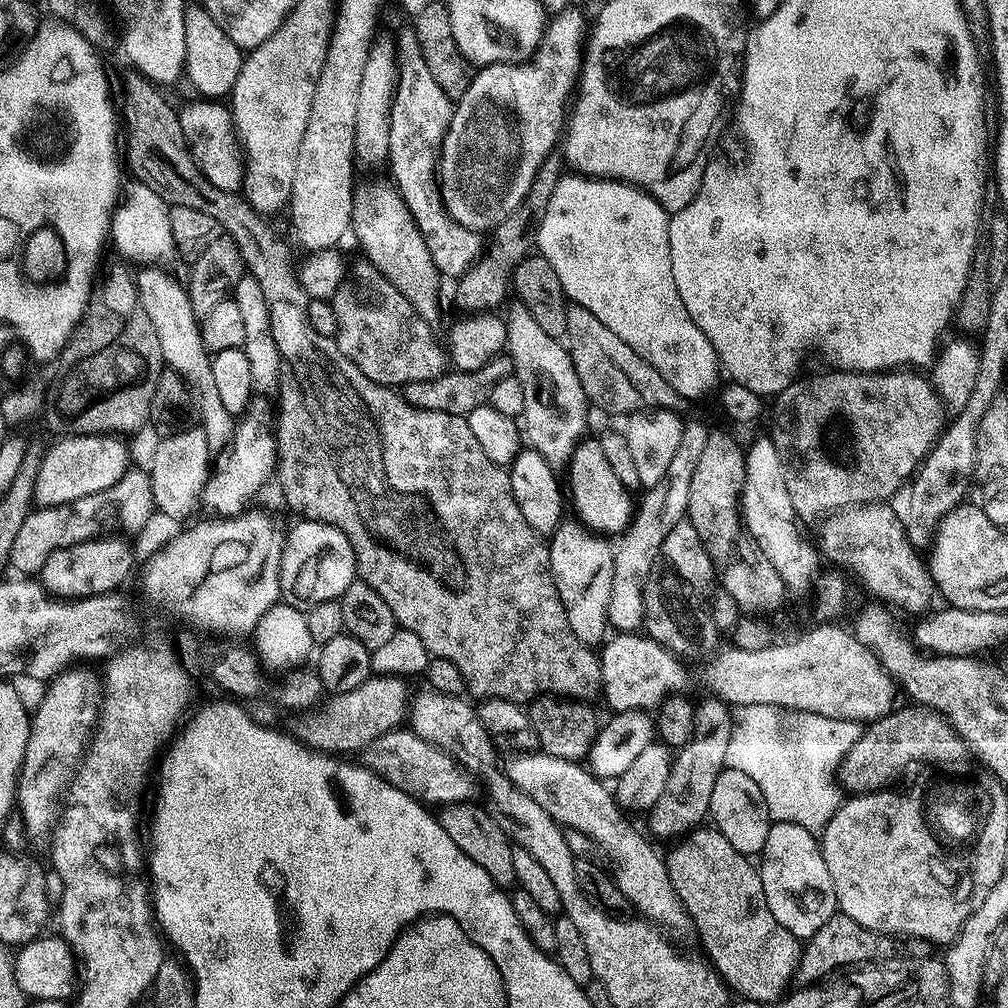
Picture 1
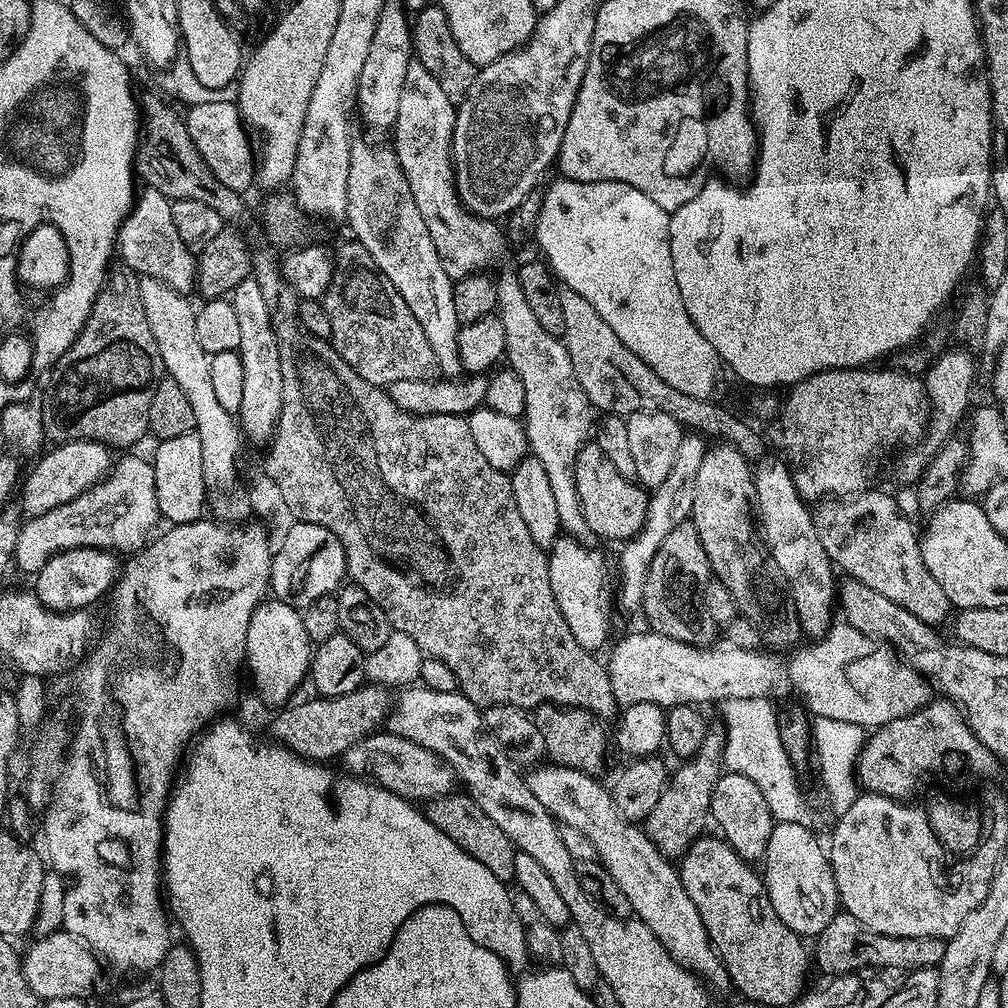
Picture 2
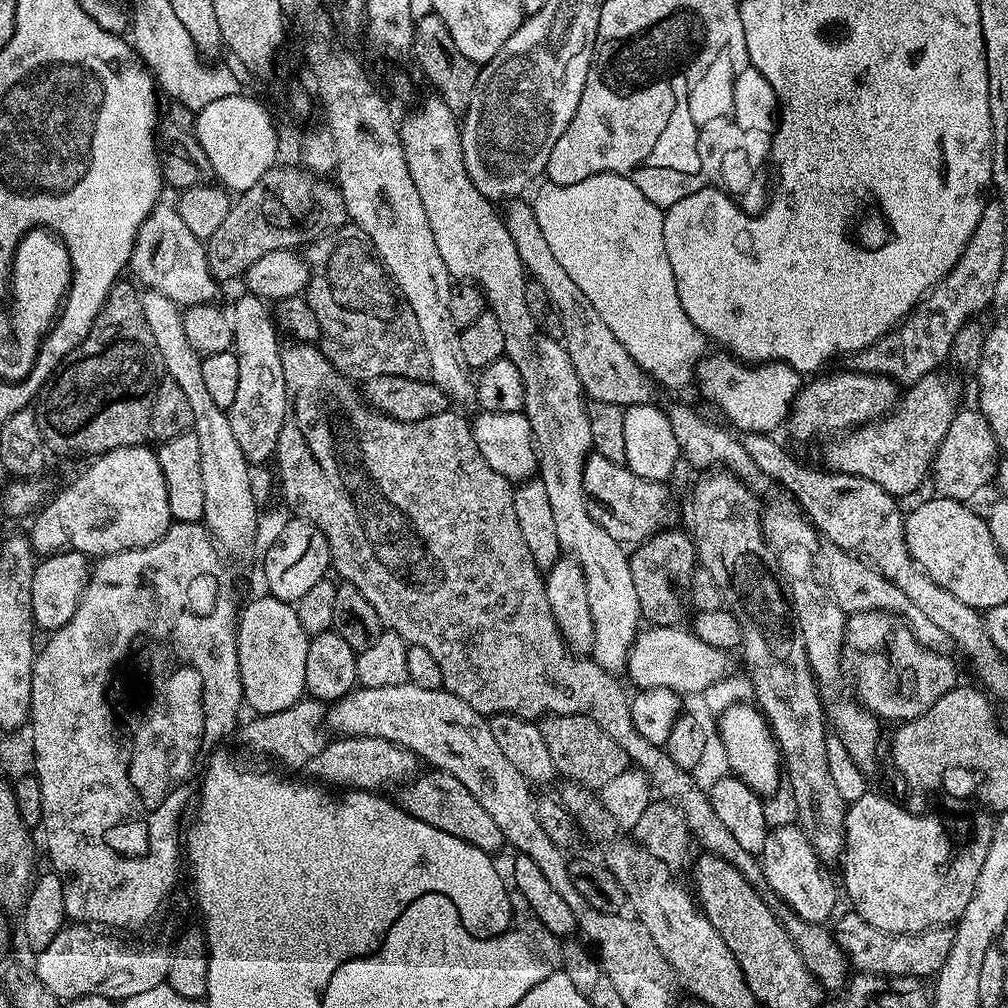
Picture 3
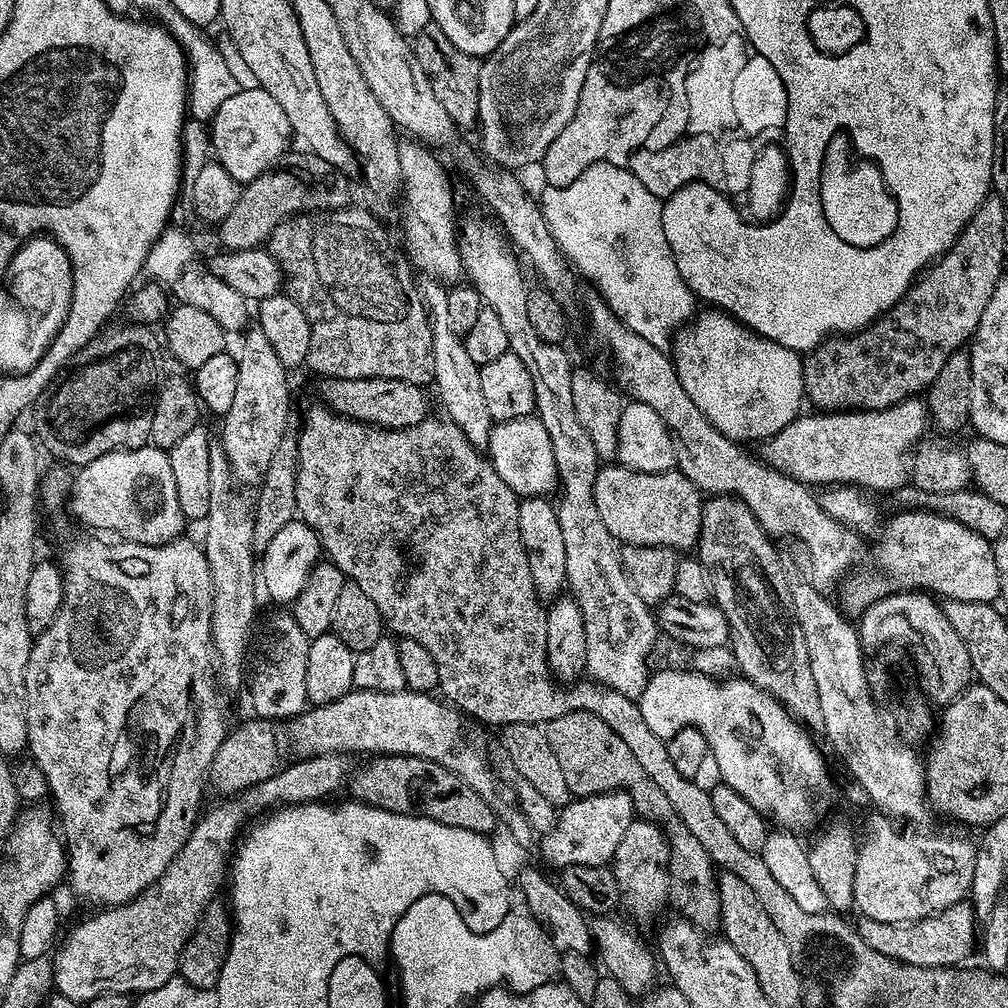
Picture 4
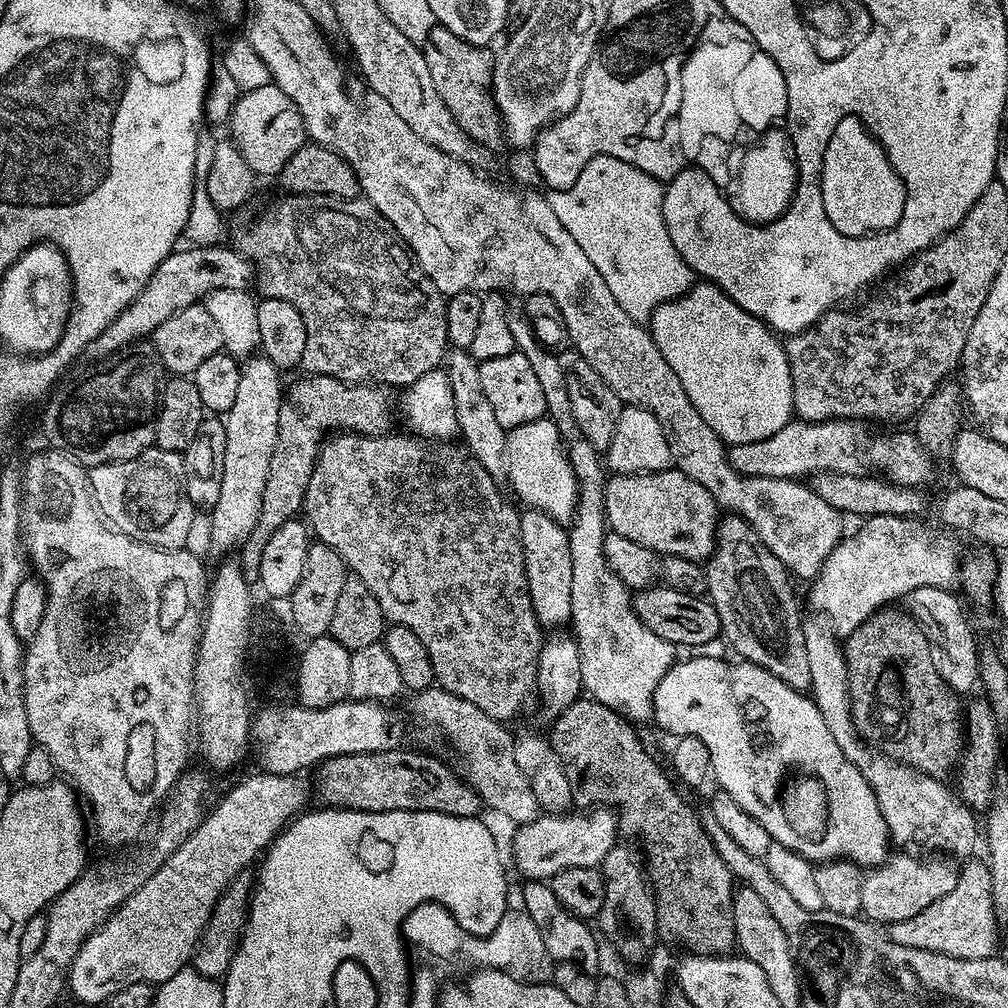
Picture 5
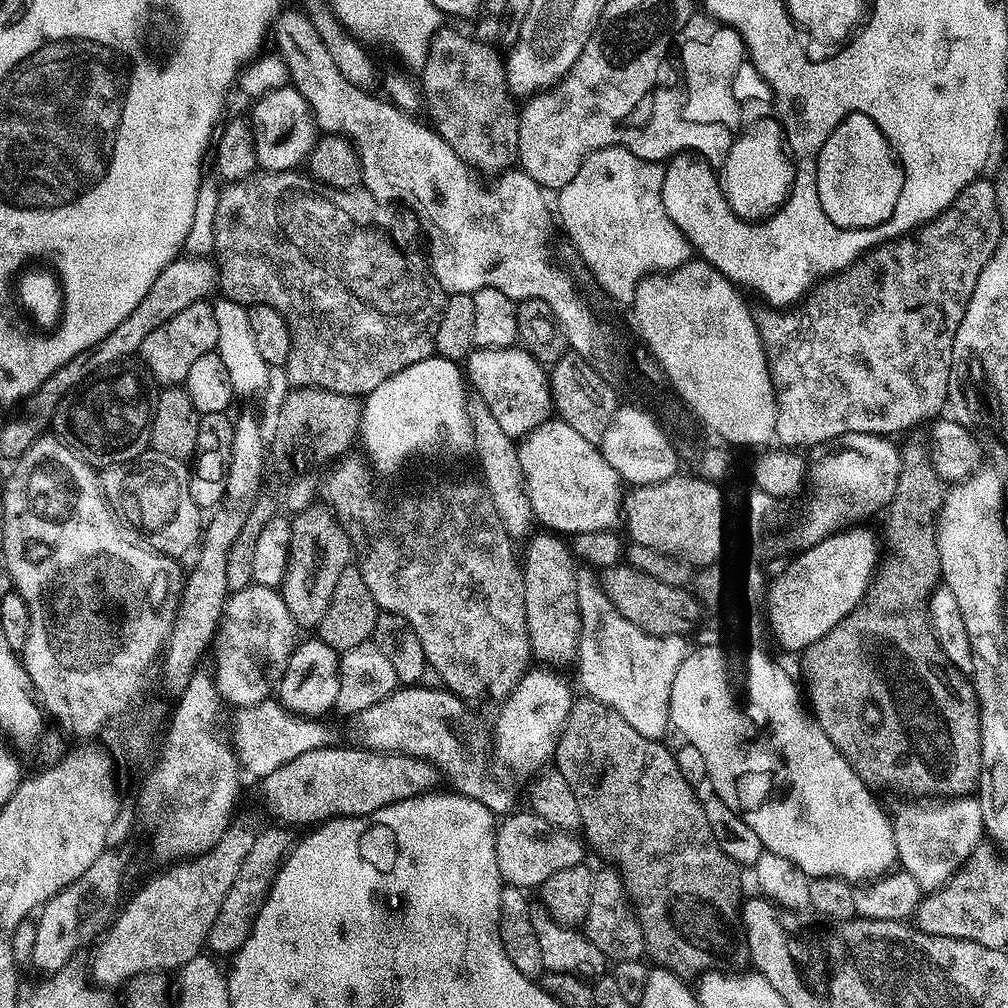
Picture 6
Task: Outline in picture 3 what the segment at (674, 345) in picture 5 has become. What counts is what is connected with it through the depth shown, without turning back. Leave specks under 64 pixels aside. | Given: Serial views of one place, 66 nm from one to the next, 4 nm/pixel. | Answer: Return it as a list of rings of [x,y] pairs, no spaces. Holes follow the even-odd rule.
[[[717,351],[717,356],[705,355],[696,365],[696,380],[700,392],[733,424],[733,429],[745,432],[771,433],[785,423],[792,404],[802,387],[801,373],[788,364],[769,362],[767,364],[745,364],[727,351]]]

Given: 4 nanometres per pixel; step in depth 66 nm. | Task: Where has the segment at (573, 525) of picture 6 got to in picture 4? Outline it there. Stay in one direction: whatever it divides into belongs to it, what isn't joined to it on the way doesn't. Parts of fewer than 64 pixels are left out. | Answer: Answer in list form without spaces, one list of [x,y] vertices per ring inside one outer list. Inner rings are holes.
[[[534,414],[493,423],[486,455],[494,470],[498,470],[498,478],[502,478],[502,482],[506,482],[517,496],[548,496],[557,491],[558,477],[550,434],[546,434],[546,426],[542,426]]]

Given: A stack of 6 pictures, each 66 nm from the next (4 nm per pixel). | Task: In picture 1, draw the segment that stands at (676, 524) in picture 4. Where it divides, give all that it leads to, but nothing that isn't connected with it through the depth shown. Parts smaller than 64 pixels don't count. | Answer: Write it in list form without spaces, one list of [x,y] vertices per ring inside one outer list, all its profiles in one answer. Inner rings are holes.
[[[584,438],[577,443],[573,448],[570,459],[567,461],[566,469],[568,468],[568,484],[566,480],[566,488],[570,493],[570,504],[576,507],[575,515],[578,517],[581,524],[585,528],[590,528],[598,534],[619,534],[628,526],[630,519],[630,504],[628,508],[629,491],[624,489],[622,484],[618,482],[618,478],[614,475],[614,470],[610,467],[610,462],[606,462],[606,454],[602,454],[602,446],[599,439],[593,438],[588,440]]]

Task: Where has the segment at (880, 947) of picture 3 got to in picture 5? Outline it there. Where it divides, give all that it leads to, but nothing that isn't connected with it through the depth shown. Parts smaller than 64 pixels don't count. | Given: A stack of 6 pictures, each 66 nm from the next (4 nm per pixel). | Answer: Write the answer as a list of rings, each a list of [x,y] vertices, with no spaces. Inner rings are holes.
[[[957,883],[936,902],[919,911],[914,918],[899,920],[887,925],[886,935],[889,940],[902,946],[918,950],[930,950],[950,954],[954,958],[986,958],[993,955],[996,949],[996,910],[988,912],[988,906],[976,902],[976,888],[964,888]]]

